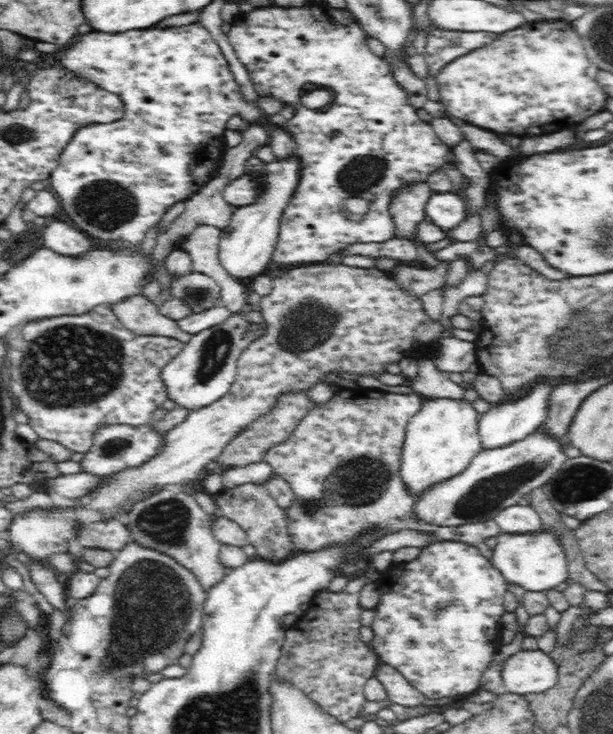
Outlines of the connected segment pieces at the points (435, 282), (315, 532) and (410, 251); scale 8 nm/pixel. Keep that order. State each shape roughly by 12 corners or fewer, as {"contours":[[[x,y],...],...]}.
{"contours":[[[448,264],[394,267],[397,283],[416,296],[446,284]],[[344,388],[262,461],[295,553],[434,534],[398,476],[425,397]],[[392,238],[380,246],[352,246],[346,254],[418,260],[416,244]]]}

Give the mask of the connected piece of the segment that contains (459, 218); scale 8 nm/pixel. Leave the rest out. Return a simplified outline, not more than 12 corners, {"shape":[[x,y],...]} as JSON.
{"shape":[[433,192],[425,213],[445,232],[470,214],[456,192]]}

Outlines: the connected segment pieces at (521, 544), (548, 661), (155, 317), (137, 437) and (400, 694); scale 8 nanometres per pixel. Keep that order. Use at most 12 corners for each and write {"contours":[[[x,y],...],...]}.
{"contours":[[[556,527],[502,533],[491,563],[536,593],[569,578]],[[521,649],[503,664],[502,690],[528,697],[558,682],[548,653]],[[143,294],[111,308],[139,336],[164,336],[184,344],[192,334],[160,313]],[[154,423],[104,425],[79,462],[86,473],[141,467],[166,448]],[[381,663],[375,677],[387,700],[420,706],[427,696],[393,666]]]}

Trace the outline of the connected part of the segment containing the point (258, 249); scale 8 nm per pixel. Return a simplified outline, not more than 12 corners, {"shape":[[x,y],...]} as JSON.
{"shape":[[294,154],[244,174],[261,182],[237,207],[218,258],[235,278],[266,273],[283,212],[301,181]]}

